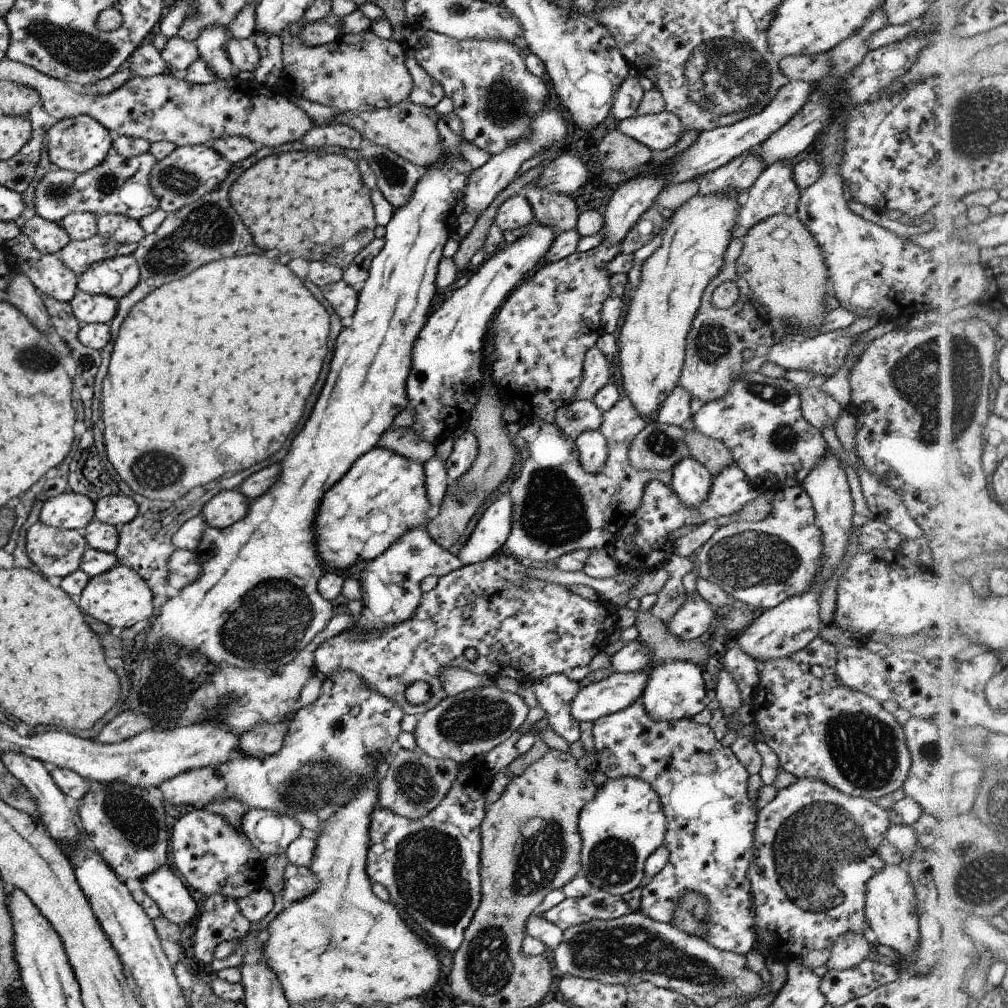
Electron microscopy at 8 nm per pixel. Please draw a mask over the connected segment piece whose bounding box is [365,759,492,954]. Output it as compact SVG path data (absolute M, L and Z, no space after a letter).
M473 759L460 764L456 778L451 782L445 798L423 818L405 819L391 810L376 806L369 822L369 843L365 871L370 882L379 883L389 893L388 903L398 910L404 910L428 936L434 939L435 950L457 951L463 939L463 930L469 925L480 900L479 826L485 815L484 788L492 774L482 759Z

